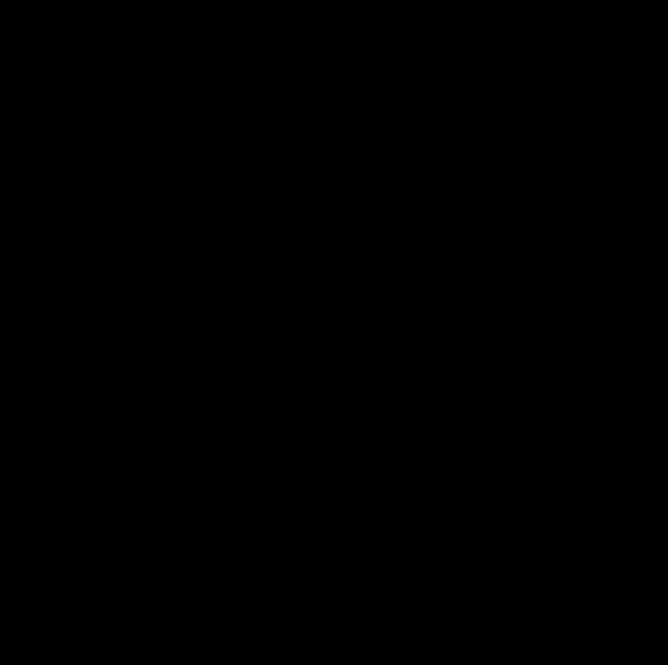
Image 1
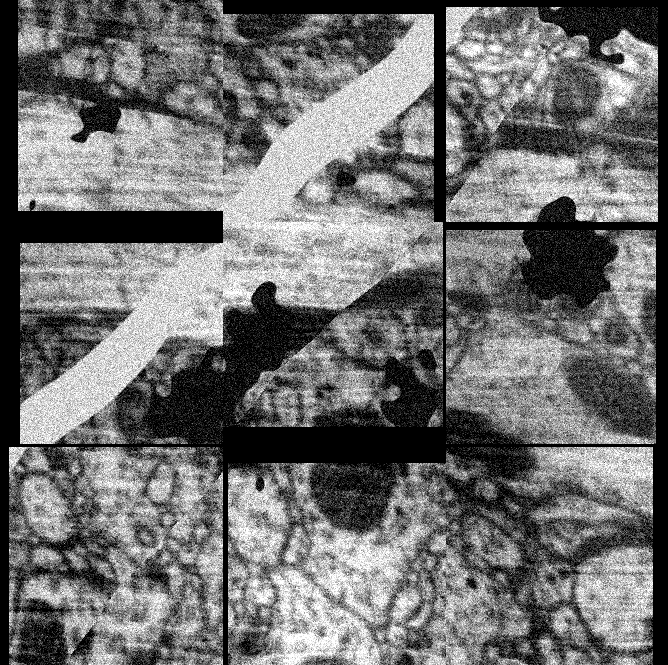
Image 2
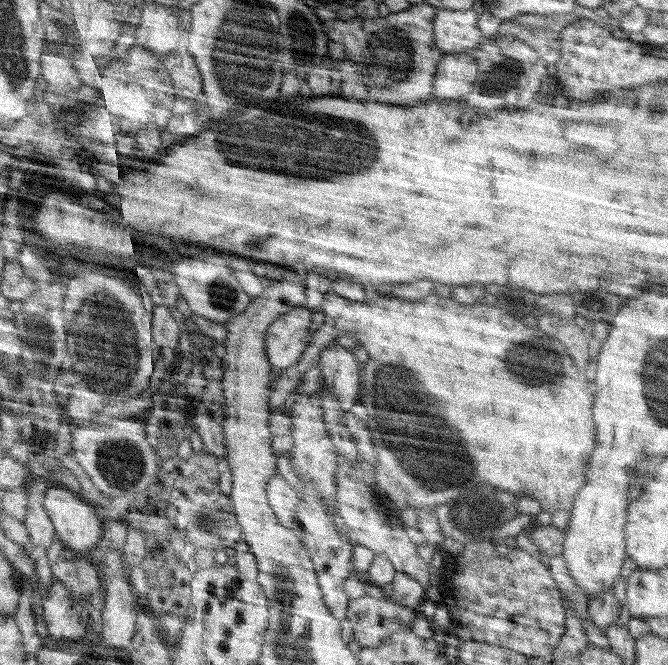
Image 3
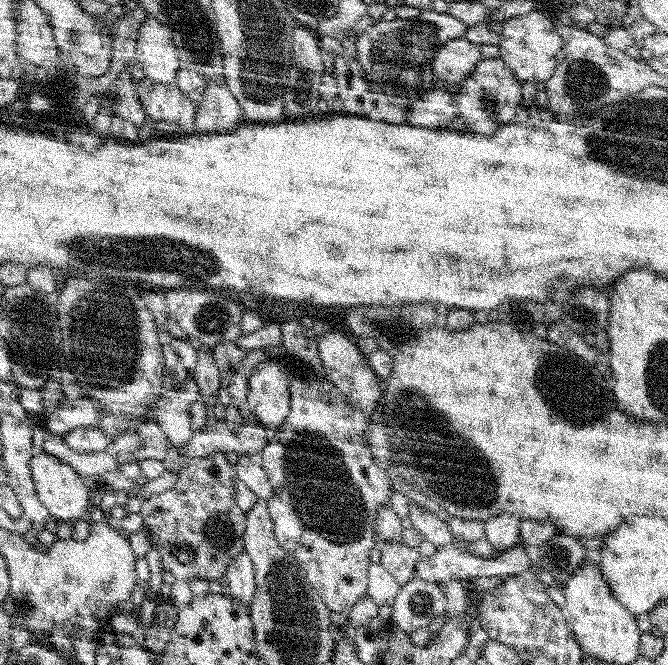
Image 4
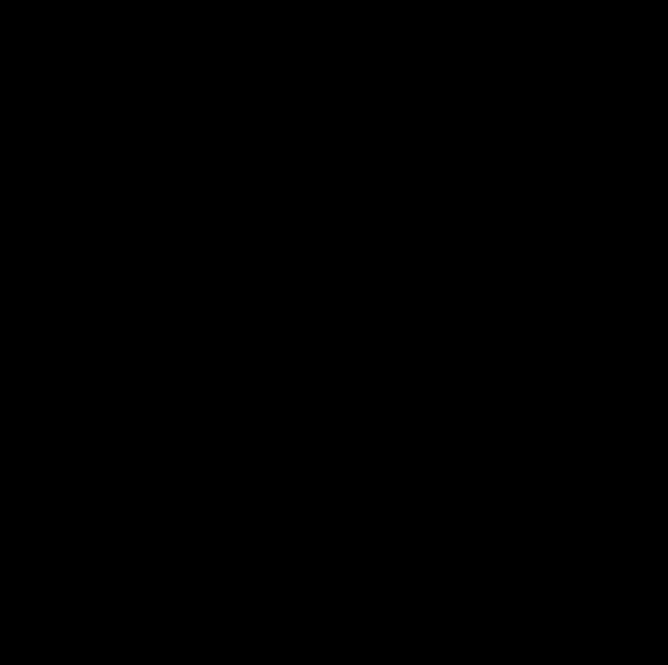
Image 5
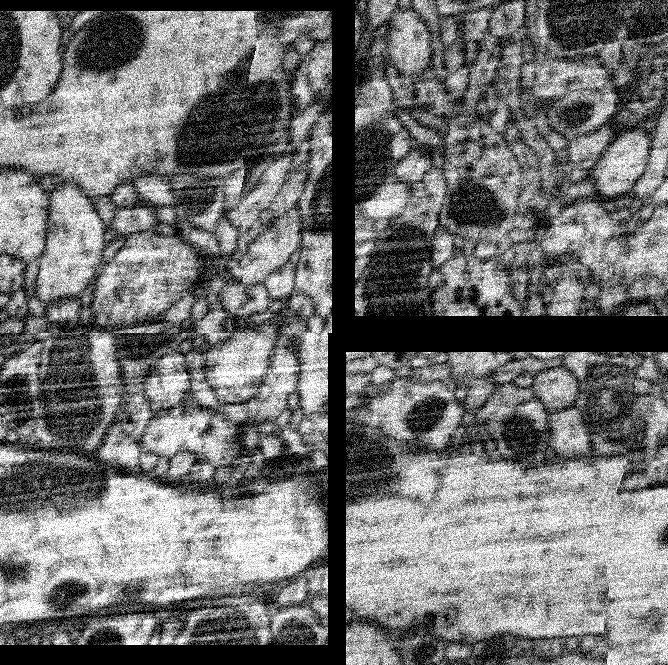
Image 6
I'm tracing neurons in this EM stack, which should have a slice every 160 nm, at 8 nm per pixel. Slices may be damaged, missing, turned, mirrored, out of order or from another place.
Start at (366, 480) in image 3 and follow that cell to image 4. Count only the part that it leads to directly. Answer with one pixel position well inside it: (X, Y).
(401, 561)

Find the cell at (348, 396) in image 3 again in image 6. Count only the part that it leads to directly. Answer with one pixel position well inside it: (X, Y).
(317, 70)

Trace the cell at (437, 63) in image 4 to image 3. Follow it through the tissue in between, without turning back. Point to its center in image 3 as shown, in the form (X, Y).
(455, 32)

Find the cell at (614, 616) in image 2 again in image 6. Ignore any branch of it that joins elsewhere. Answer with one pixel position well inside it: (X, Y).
(7, 210)

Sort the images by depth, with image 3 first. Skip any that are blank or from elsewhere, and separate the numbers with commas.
3, 6, 4, 2

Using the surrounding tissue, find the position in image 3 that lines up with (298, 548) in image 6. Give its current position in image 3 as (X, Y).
(32, 234)

